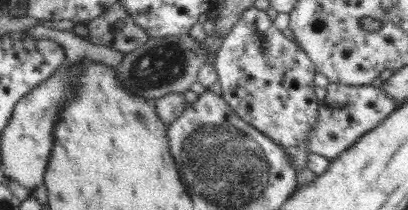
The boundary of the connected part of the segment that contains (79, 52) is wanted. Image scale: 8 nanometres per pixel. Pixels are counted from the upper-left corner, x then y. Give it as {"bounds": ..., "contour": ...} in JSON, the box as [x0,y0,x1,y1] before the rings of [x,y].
{"bounds":[26,23,124,69],"contour":[[[38,23],[28,28],[26,33],[35,39],[49,39],[59,44],[71,64],[83,61],[101,62],[107,67],[117,69],[123,61],[124,54],[121,52],[102,45],[91,45],[73,31],[51,29]]]}

